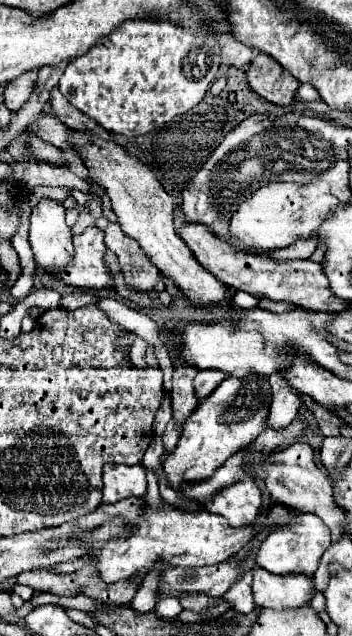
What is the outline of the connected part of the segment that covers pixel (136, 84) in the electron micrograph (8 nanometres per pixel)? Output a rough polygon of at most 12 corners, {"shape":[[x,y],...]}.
{"shape":[[134,18],[60,92],[142,136],[204,98],[214,34]]}

